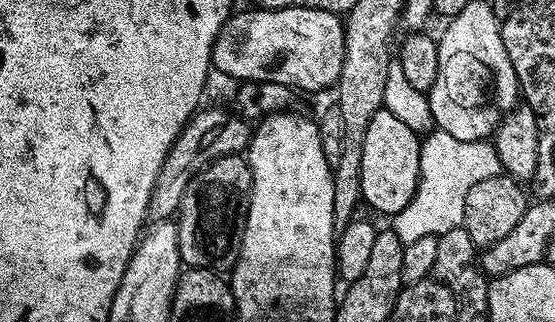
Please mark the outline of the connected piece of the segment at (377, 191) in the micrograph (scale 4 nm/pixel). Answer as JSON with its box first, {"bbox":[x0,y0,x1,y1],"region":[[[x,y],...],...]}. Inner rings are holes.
{"bbox":[360,108,422,215],"region":[[[380,108],[376,115],[368,122],[368,131],[364,131],[364,143],[360,151],[360,191],[362,200],[367,201],[374,209],[375,214],[393,215],[404,211],[408,203],[412,203],[412,195],[416,195],[416,187],[420,179],[420,151],[422,143],[419,134],[412,131],[412,127],[407,127],[403,121],[392,111]]]}

